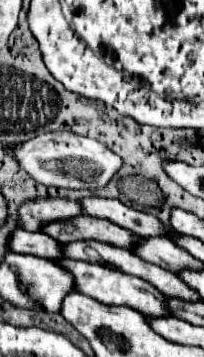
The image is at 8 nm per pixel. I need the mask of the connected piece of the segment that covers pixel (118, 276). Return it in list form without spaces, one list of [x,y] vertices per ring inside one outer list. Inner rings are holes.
[[[58,259],[56,263],[60,267],[66,267],[74,275],[74,283],[78,283],[76,291],[90,295],[90,297],[98,299],[100,303],[126,305],[126,307],[132,307],[132,309],[136,309],[144,315],[152,315],[152,317],[168,315],[166,297],[158,289],[154,289],[150,283],[146,283],[144,279],[138,279],[134,275],[126,275],[122,271],[114,271],[114,267],[102,267],[98,263],[86,263],[86,261],[74,261],[74,259]]]

